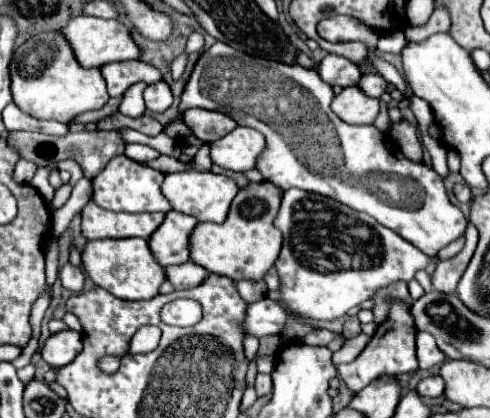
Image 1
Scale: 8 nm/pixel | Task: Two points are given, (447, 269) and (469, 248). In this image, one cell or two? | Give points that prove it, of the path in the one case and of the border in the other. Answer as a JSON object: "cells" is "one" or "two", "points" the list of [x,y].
{"cells":"one","points":[[458,261]]}

